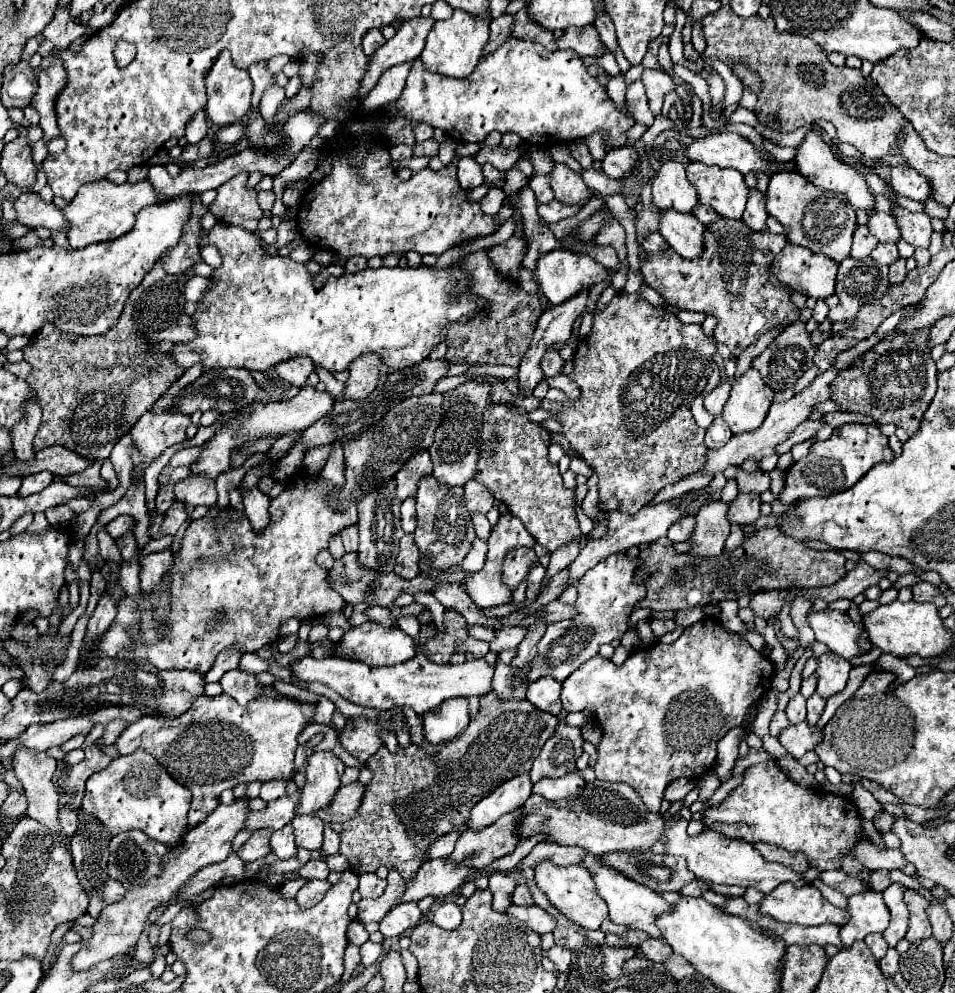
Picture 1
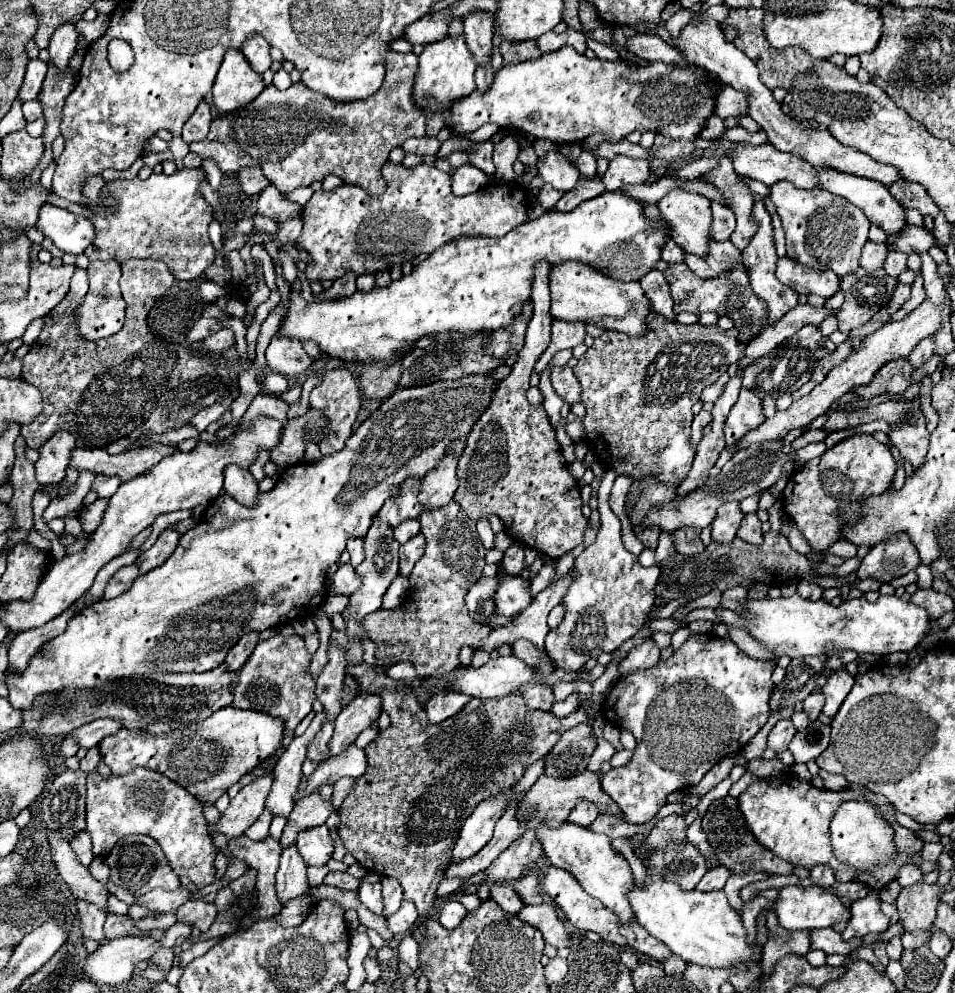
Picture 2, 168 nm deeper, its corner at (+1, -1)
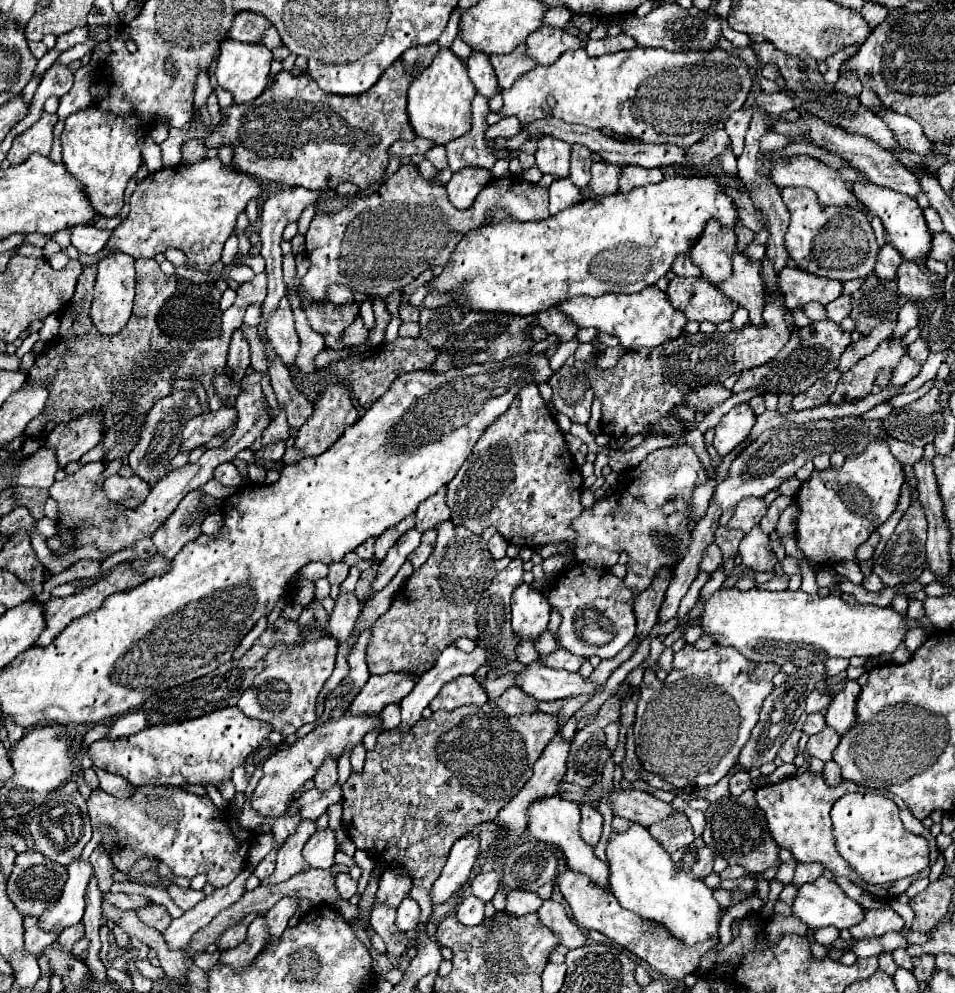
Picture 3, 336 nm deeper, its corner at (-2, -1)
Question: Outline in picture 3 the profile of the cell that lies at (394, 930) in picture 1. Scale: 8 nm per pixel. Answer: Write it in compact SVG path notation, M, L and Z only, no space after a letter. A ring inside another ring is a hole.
M404 898L398 906L396 928L402 932L408 932L418 926L418 918L420 918L420 906L416 906L416 902L412 902L412 898Z

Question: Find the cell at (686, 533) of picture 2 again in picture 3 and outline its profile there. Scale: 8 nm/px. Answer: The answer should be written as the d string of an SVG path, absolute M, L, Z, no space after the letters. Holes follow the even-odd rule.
M712 542L712 544L706 546L706 550L704 550L704 554L702 554L700 570L712 574L712 572L718 568L718 564L720 564L720 548Z

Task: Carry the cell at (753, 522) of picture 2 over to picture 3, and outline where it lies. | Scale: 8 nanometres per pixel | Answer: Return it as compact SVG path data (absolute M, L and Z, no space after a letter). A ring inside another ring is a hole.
M754 526L740 542L740 558L744 566L756 570L756 572L772 572L776 564L776 554L770 548L768 536L760 530L760 526Z

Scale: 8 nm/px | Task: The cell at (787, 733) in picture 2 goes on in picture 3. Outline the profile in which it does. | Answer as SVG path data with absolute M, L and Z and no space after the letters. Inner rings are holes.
M794 730L794 732L788 736L788 740L782 744L782 748L780 748L780 752L778 752L778 756L782 758L782 762L792 762L792 760L794 760L794 756L796 756L796 744L798 744L800 736L802 736L802 732L800 732L800 730Z

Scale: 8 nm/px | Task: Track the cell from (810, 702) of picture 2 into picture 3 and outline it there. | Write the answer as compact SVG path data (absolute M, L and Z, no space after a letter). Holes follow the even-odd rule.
M814 690L808 698L806 698L806 714L814 714L814 712L820 712L828 706L830 702L830 694L822 692L822 690Z

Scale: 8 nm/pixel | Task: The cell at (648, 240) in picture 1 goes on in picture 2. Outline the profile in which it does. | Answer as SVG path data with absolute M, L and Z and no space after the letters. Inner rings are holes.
M669 240L665 246L663 246L663 260L669 262L669 264L679 264L679 262L685 262L685 252L673 242Z

